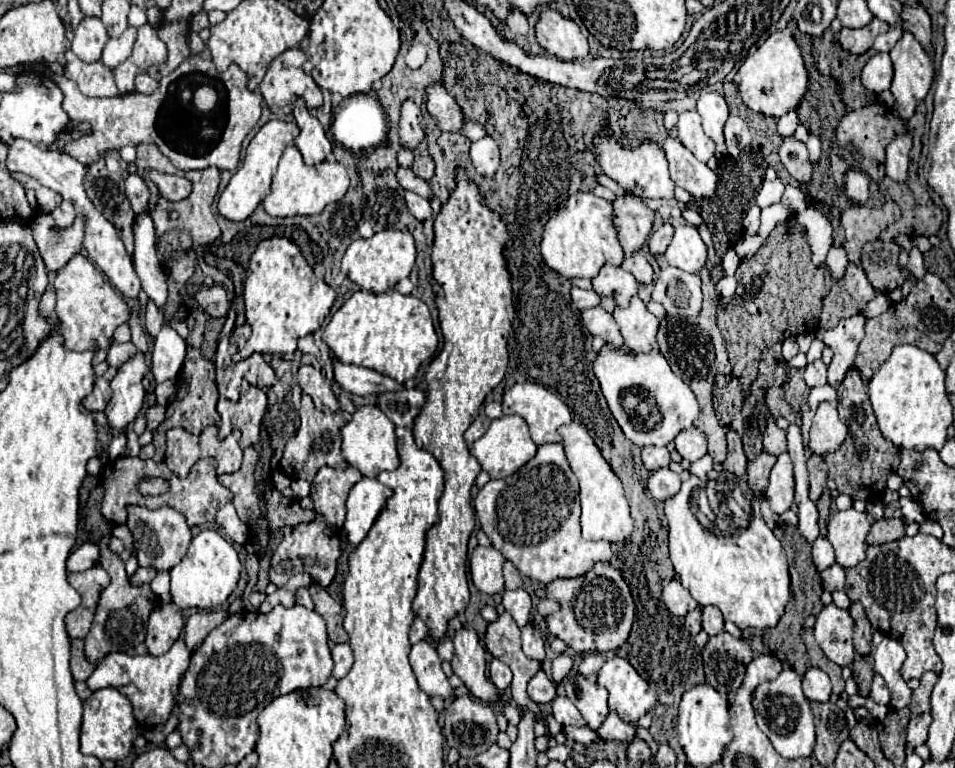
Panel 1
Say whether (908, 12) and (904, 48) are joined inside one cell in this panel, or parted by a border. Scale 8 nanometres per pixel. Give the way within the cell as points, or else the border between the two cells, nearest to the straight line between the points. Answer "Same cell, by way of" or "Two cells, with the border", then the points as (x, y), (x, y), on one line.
Two cells, with the border (903, 29), (910, 31), (915, 36), (915, 39), (919, 41), (921, 47), (923, 47), (923, 49), (930, 56), (932, 56)

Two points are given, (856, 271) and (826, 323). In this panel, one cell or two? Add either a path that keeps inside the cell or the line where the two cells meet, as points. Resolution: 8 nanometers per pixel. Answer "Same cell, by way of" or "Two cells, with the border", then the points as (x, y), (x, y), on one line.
Same cell, by way of (840, 301), (830, 323)

